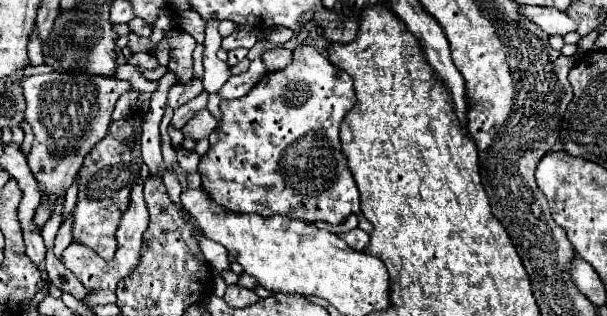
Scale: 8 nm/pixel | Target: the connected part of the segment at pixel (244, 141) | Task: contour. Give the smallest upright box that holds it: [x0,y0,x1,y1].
[199,44,359,226]

